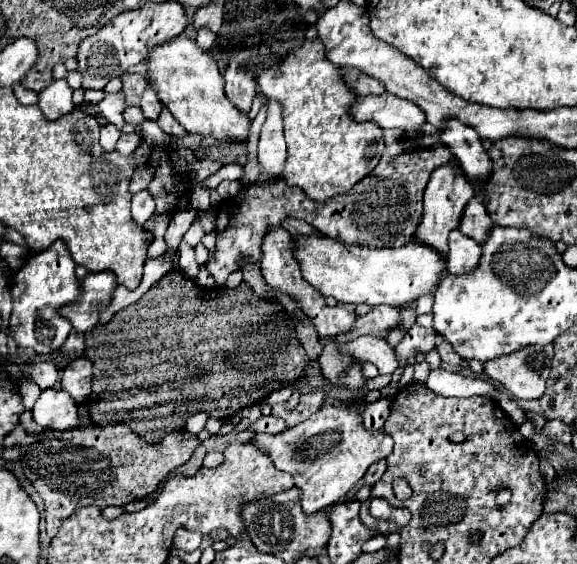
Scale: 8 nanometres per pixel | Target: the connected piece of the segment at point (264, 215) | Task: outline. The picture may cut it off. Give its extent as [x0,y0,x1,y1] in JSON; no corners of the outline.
[205,142,451,284]

